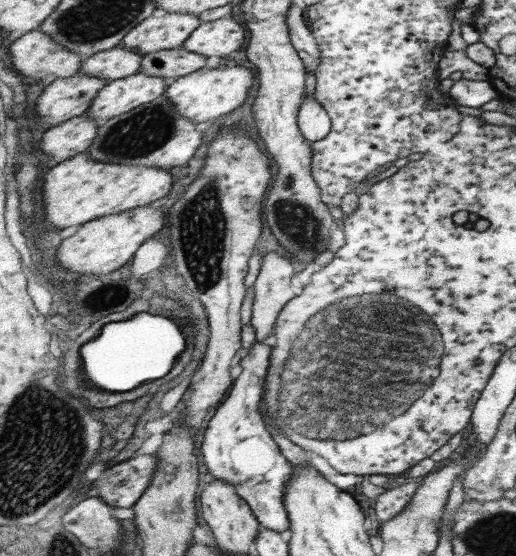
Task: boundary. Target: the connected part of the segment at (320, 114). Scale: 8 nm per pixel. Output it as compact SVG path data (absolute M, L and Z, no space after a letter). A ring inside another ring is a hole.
M315 93L307 94L297 124L305 140L310 141L311 144L324 140L332 132L332 119L323 105L317 102Z

